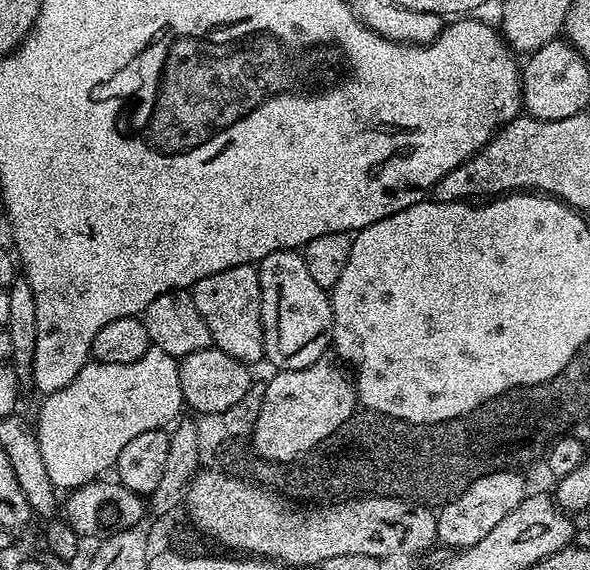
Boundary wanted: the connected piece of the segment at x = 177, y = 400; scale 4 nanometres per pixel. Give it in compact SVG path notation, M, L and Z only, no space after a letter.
M153 346L136 362L87 362L70 385L45 397L46 402L42 406L42 457L55 488L73 490L82 484L90 483L91 480L99 479L109 468L111 471L115 467L120 450L124 450L124 446L128 446L128 442L132 442L136 434L144 434L153 428L165 429L166 423L178 411L183 411L179 363L179 357Z

